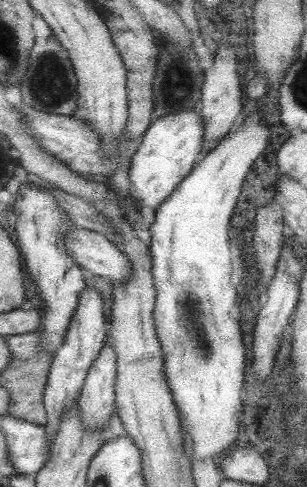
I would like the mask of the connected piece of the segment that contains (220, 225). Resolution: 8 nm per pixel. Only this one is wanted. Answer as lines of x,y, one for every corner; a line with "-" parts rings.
257,108
253,114
248,117
241,118
235,130
231,130
219,142
215,142
210,146
209,150
199,156
194,167
186,174
186,177
178,182
177,188
172,192
159,206
154,209
153,223
147,228
151,233
151,240
148,244
149,263
151,264
150,271
152,274
153,286
155,289
155,304
153,308
153,328
155,328
155,336
159,342
159,350
161,350
161,370
165,376
165,382
169,387
175,408
177,409
179,420
181,422
181,430
186,440
186,445
191,454
191,460
203,461
207,456
218,455
222,456
232,447
236,446
235,434
237,434
237,427
239,421
238,416
242,412
242,404
240,400
241,387
243,386
243,368
245,366
245,347
243,347
241,330
238,322
229,318
229,312
234,304
238,301
235,287
231,285
231,260
229,259
229,240
227,239
227,226
230,224
233,209
236,205
237,197
239,196
243,179
251,166
251,163
259,154
269,138
269,133
264,123
263,117
260,115
261,108

